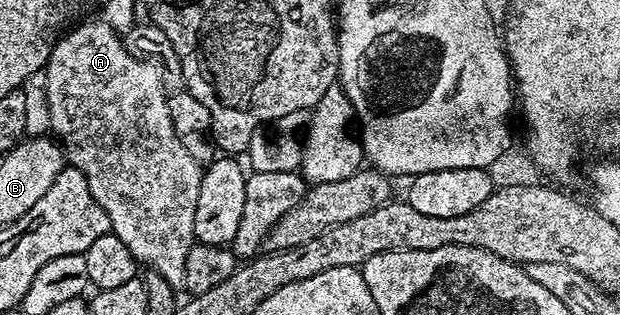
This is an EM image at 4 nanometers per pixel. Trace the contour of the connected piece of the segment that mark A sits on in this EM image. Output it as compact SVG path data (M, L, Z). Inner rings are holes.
M81 21L79 24L73 25L67 33L57 38L56 45L52 47L48 65L42 71L46 76L46 100L50 116L48 128L64 147L67 161L74 168L78 168L78 172L82 172L82 176L86 176L86 184L90 184L90 196L94 196L94 200L98 200L98 204L102 204L102 212L106 212L106 216L110 216L111 233L116 234L118 240L122 240L122 244L126 244L126 248L130 248L137 263L159 272L170 283L173 290L180 292L184 290L186 280L186 260L190 256L190 248L194 245L194 208L198 208L202 168L196 163L194 156L190 156L190 152L186 152L186 148L182 148L182 140L178 140L178 136L174 132L174 124L170 124L168 94L160 85L160 75L156 67L151 62L135 58L124 47L123 37L118 31L109 26L107 21L99 21Z

